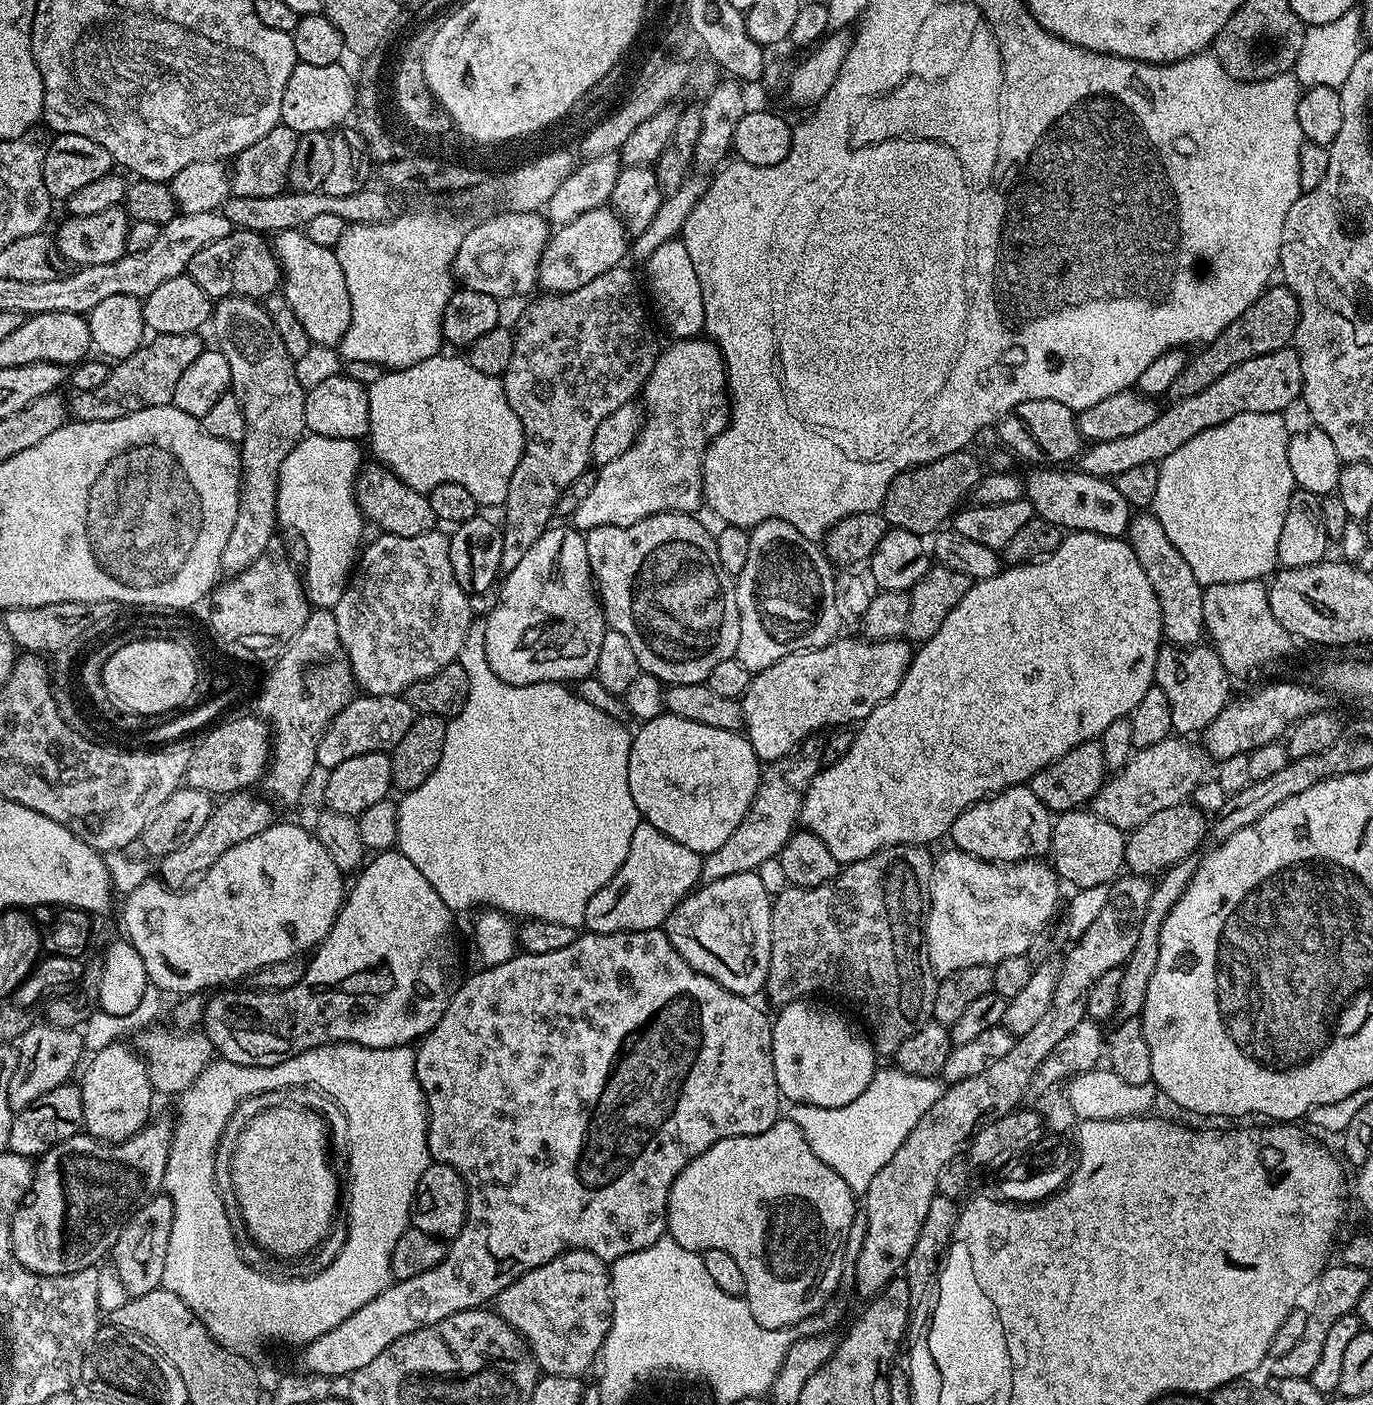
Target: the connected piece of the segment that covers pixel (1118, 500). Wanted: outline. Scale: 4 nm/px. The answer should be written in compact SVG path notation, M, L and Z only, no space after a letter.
M1056 466L1044 467L1048 468L1042 469L1041 472L1032 472L1029 474L1029 476L1026 476L1026 498L1029 502L1031 502L1033 513L1035 513L1039 519L1050 522L1051 524L1056 524L1061 528L1061 530L1071 530L1074 532L1093 532L1099 536L1114 536L1117 538L1123 537L1125 533L1127 533L1128 521L1130 519L1130 509L1128 507L1128 503L1126 502L1126 498L1122 498L1122 494L1118 494L1115 483L1113 483L1111 479L1103 476L1091 476L1090 474L1086 474L1085 472L1079 470L1073 470L1073 472L1064 472L1068 470L1061 470Z

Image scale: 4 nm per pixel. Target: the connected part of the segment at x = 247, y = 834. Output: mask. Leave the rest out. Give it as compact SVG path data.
M245 790L231 792L229 796L223 797L213 807L210 818L206 818L206 822L202 825L202 830L198 830L198 834L194 834L194 838L190 838L186 846L178 846L178 850L159 857L159 879L167 887L179 890L185 887L186 882L208 872L210 866L214 866L214 862L218 862L218 858L222 858L222 854L230 850L230 846L238 846L238 842L246 842L246 838L254 838L254 834L262 834L262 830L269 828L274 823L272 808L263 795L255 796L254 793L255 791Z

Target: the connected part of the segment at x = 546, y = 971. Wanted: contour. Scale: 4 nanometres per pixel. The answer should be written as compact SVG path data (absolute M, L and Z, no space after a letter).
M660 928L616 933L585 931L574 942L571 942L570 946L565 946L562 950L551 951L548 954L521 951L498 966L493 968L484 966L479 970L481 972L476 972L473 976L465 975L461 979L460 988L450 998L450 1006L446 1006L446 1014L442 1014L442 1018L438 1018L436 1025L430 1029L427 1036L419 1041L418 1047L415 1049L416 1077L424 1091L424 1101L428 1103L428 1154L433 1161L450 1165L467 1184L468 1213L466 1214L466 1222L459 1234L447 1245L442 1262L438 1262L438 1266L434 1266L414 1278L406 1278L405 1280L398 1280L389 1284L386 1290L382 1290L382 1294L378 1294L378 1298L370 1298L370 1302L366 1302L366 1306L362 1306L362 1310L354 1310L354 1314L350 1314L350 1318L346 1318L346 1322L338 1322L338 1326L334 1326L334 1330L326 1330L326 1334L322 1334L316 1340L311 1340L308 1344L303 1345L302 1352L304 1352L305 1368L303 1368L303 1371L313 1377L327 1378L338 1375L351 1377L352 1373L362 1370L362 1366L370 1366L370 1362L374 1362L374 1358L378 1358L378 1354L382 1354L382 1350L386 1350L386 1346L390 1346L398 1338L402 1338L414 1330L422 1330L434 1322L442 1322L442 1318L450 1318L450 1314L458 1314L467 1308L478 1308L485 1302L495 1301L496 1295L502 1290L506 1290L506 1286L510 1286L518 1278L522 1278L522 1274L526 1274L530 1270L550 1262L554 1257L560 1256L564 1252L573 1250L592 1252L598 1259L611 1262L622 1258L626 1254L634 1254L638 1250L646 1250L646 1246L654 1246L654 1242L661 1240L668 1231L668 1195L678 1178L678 1174L682 1174L684 1167L694 1158L698 1158L698 1154L710 1150L710 1146L714 1146L726 1138L757 1136L766 1130L770 1130L770 1126L774 1126L776 1121L781 1119L782 1108L780 1112L780 1104L782 1105L782 1097L778 1090L778 1082L774 1078L772 1020L770 1016L767 1016L762 1009L755 1008L752 1005L753 1001L749 997L739 996L730 990L726 990L721 984L714 982L714 978L710 978L706 974L691 968L686 962L686 958L682 958L682 954L678 954L678 950L674 950L667 931Z

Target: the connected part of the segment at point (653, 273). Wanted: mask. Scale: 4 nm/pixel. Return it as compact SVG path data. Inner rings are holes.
M677 238L670 242L662 242L654 254L646 262L648 268L648 284L646 280L646 292L656 303L656 312L660 315L660 320L664 323L666 331L676 340L690 340L699 337L704 332L704 307L702 306L702 285L698 283L698 274L694 271L690 259L690 253L686 250L683 239Z

